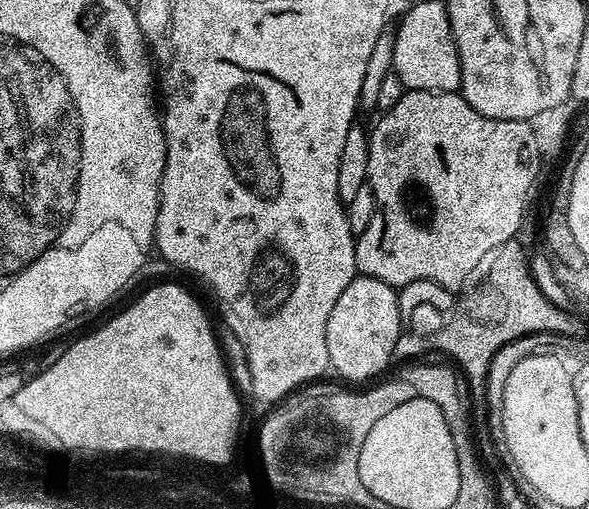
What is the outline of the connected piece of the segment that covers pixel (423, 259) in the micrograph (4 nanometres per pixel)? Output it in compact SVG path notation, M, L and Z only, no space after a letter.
M406 90L403 97L399 97L399 101L395 101L395 105L390 111L384 112L380 116L382 119L374 125L373 131L368 132L369 137L369 181L367 186L373 190L375 197L375 213L371 217L371 225L367 225L367 229L363 229L361 235L356 236L357 248L355 249L355 261L357 262L357 270L362 275L367 277L375 277L379 281L383 281L387 285L391 285L395 289L400 289L403 285L407 285L411 281L435 281L439 285L450 289L460 289L464 287L471 269L475 269L475 265L479 265L479 261L483 261L483 257L487 253L491 253L491 249L495 249L495 245L503 245L508 239L514 238L518 233L517 230L521 227L521 218L525 215L525 206L529 203L529 194L533 191L533 186L537 183L537 174L541 171L543 160L539 153L539 145L535 145L535 133L533 132L532 122L524 119L492 119L491 117L483 117L483 113L479 113L475 109L471 109L471 105L459 93L451 91L411 91Z

